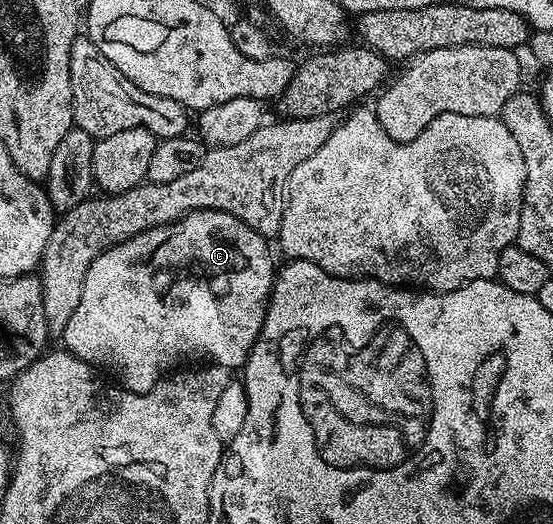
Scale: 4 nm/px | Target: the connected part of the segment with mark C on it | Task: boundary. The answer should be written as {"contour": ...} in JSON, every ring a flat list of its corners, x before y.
{"contour":[[192,211,181,219,176,219,174,223,168,223,162,227,148,227,146,231,131,237,126,243,115,244,99,257,95,257,95,261,91,261,91,265,87,269,83,281,83,297,79,297,79,305,75,308,75,313,71,313,71,321,67,321,63,332,64,350,79,357,94,369,100,369,102,372,110,371,114,375,112,378,120,386,124,387,126,391,134,391,137,395,151,390,166,373,188,364,185,363,188,359,208,361,210,364,230,369,240,368,248,359,250,349,257,343,269,305,269,296,273,293,275,267,273,271,273,259,269,256,269,247,265,243,268,243,266,236,251,229,244,219,235,217,231,213]]}

